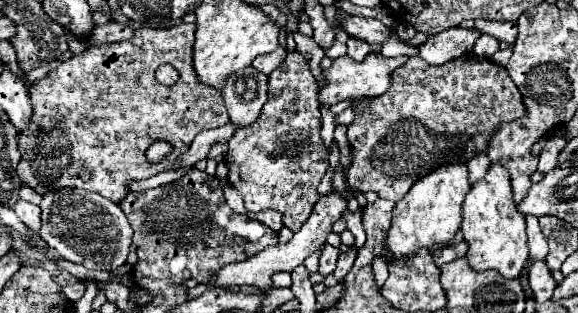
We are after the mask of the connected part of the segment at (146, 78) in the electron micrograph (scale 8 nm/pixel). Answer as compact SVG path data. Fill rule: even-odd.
M178 24L158 30L138 28L134 30L134 38L126 42L112 42L94 48L88 46L82 54L62 62L54 72L36 82L30 90L30 100L34 106L30 126L18 134L22 154L18 174L22 184L32 186L38 194L44 194L46 188L84 188L98 192L112 202L120 202L128 194L124 180L144 180L158 172L178 170L178 158L186 154L198 132L204 128L218 128L230 120L222 102L222 92L214 90L212 86L202 86L202 82L198 82L198 74L192 70L194 30L194 24ZM160 64L172 64L180 72L178 84L162 86L156 82L154 72ZM156 140L170 142L174 150L162 164L148 164L144 152ZM82 168L90 170L90 180L80 178Z

